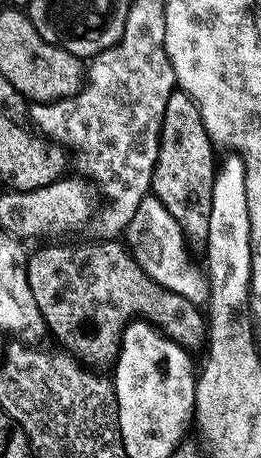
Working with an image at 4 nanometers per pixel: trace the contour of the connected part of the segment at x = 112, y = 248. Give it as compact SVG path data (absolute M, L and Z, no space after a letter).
M104 239L108 241L92 241L89 245L60 245L64 243L44 243L37 253L29 252L27 254L28 277L30 292L34 295L34 303L38 303L38 311L42 315L46 329L49 329L58 340L61 341L63 348L74 355L87 359L93 366L104 367L100 365L111 366L116 360L116 356L120 354L120 337L124 333L124 326L137 319L143 319L151 322L157 329L164 330L164 334L170 339L174 339L174 343L178 343L182 348L189 351L196 351L196 348L203 346L206 341L206 317L202 312L201 306L190 303L190 299L182 299L182 295L178 295L174 291L170 291L166 287L162 287L158 283L154 283L154 279L150 279L150 275L146 275L146 271L132 257L127 244L116 242L116 239Z

